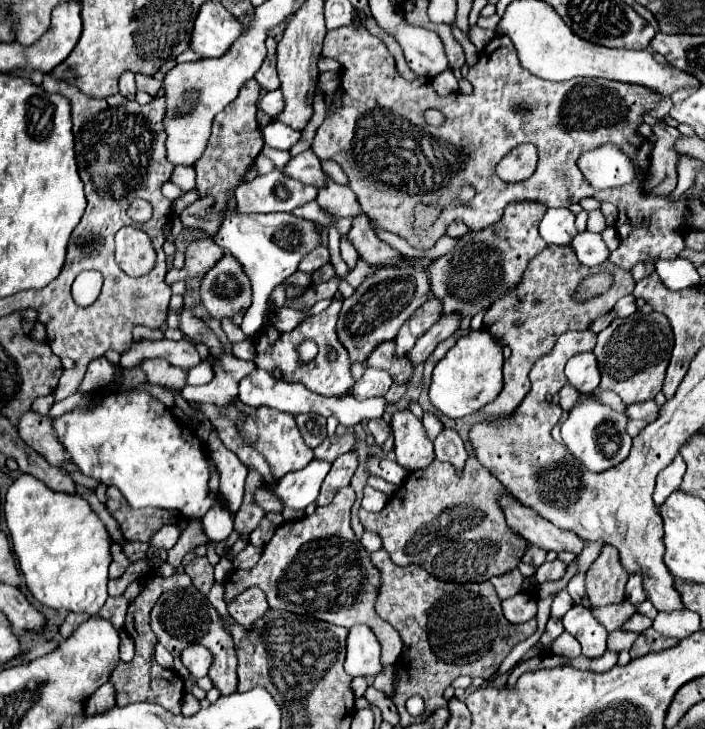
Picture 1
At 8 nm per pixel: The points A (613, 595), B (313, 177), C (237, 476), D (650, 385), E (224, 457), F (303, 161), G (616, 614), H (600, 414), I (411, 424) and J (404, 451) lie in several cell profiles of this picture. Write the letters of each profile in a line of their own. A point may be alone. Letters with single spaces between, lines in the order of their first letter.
A
B F
C E
D
G
H
I J

